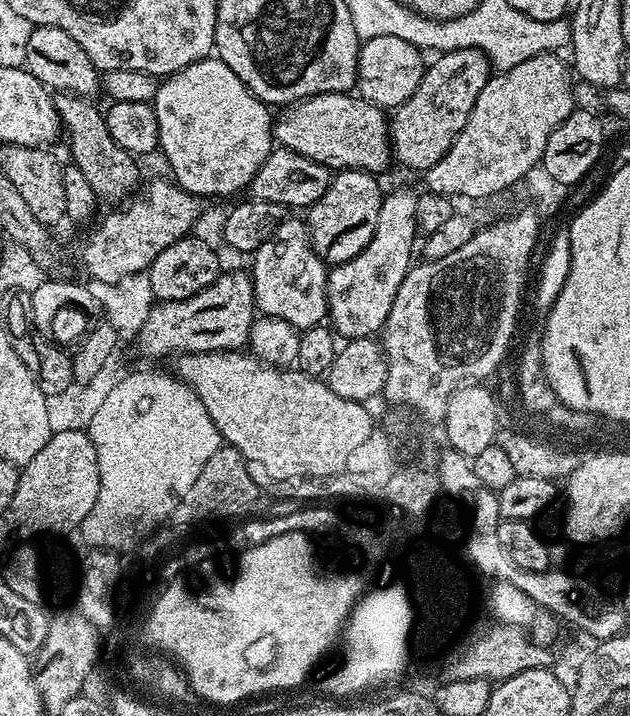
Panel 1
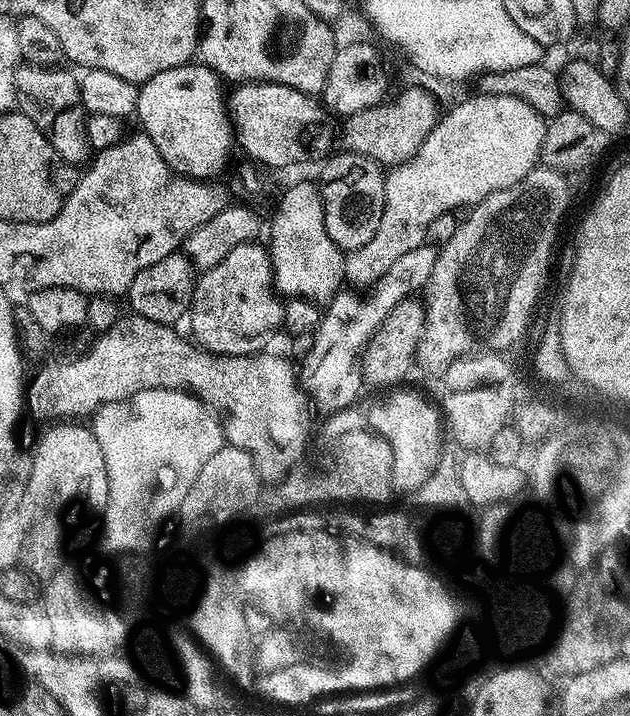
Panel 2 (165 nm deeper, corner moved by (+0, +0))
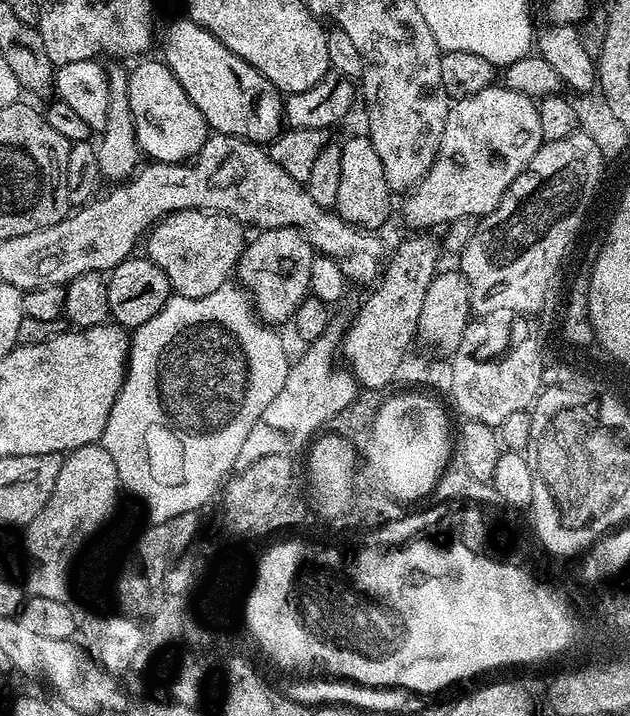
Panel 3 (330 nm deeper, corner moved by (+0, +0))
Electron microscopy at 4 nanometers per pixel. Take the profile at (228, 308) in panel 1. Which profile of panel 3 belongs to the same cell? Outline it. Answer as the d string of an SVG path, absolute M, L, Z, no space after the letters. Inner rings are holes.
M266 228L255 235L245 243L235 275L240 276L241 285L250 289L250 299L259 319L269 326L287 325L310 292L312 243L299 228Z

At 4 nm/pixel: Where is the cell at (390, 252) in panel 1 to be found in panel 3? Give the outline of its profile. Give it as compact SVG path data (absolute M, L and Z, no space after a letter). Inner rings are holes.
M493 86L455 101L448 109L436 161L430 166L424 181L407 193L404 220L412 227L409 229L432 230L435 224L444 226L463 215L489 216L498 202L502 202L510 182L514 182L514 178L522 174L522 170L531 162L543 143L545 139L542 122L538 122L538 104L531 96L518 94L503 86Z

